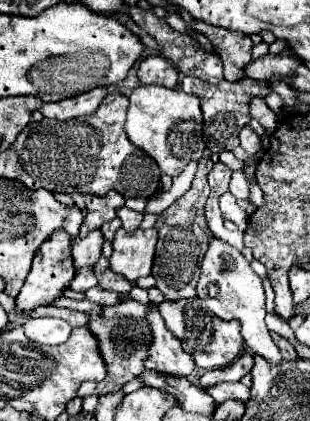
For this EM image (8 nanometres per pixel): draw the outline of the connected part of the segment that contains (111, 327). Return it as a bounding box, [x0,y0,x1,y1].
[55,298,153,398]

